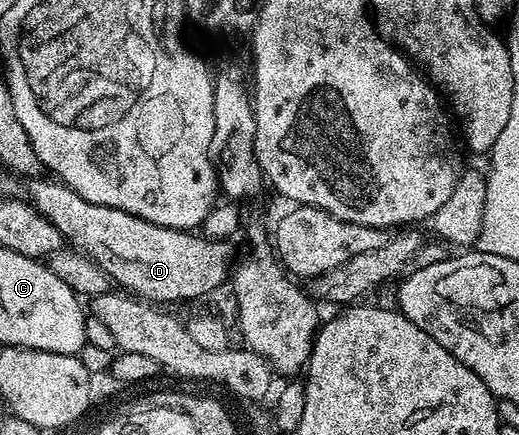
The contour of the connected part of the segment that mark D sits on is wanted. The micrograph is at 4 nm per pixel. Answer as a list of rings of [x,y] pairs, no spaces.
[[[39,176],[29,185],[29,202],[56,224],[63,239],[73,249],[87,254],[115,287],[123,286],[126,289],[123,291],[147,303],[166,304],[162,302],[210,294],[231,273],[235,258],[229,241],[204,238],[189,230],[164,228],[120,208],[86,202],[73,188],[50,176]]]

